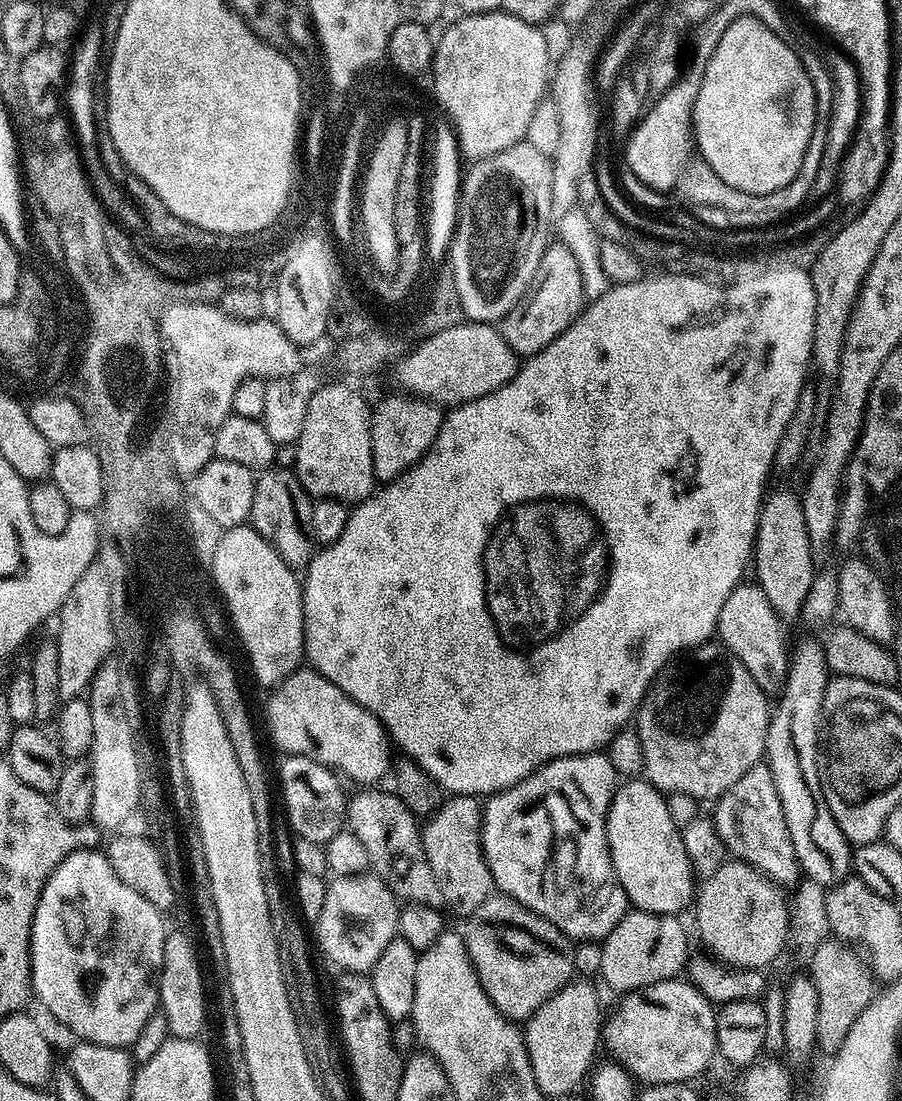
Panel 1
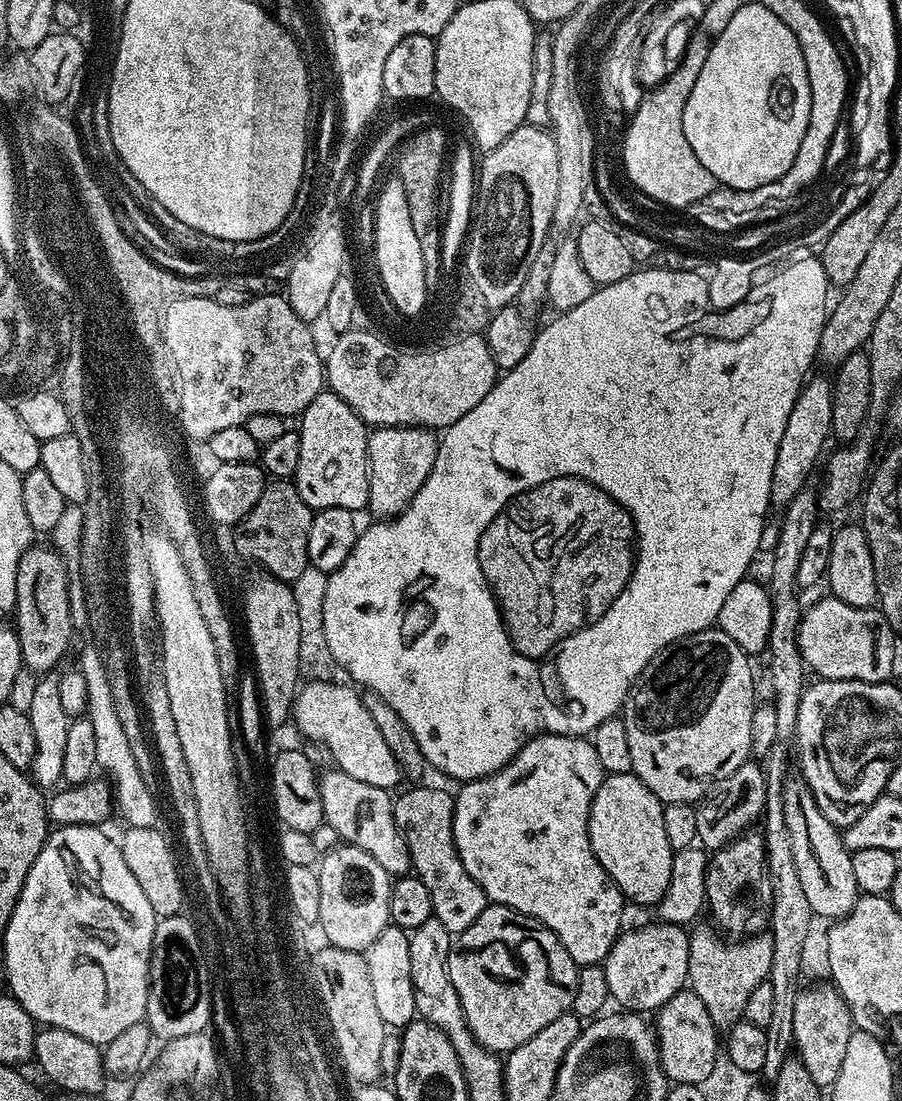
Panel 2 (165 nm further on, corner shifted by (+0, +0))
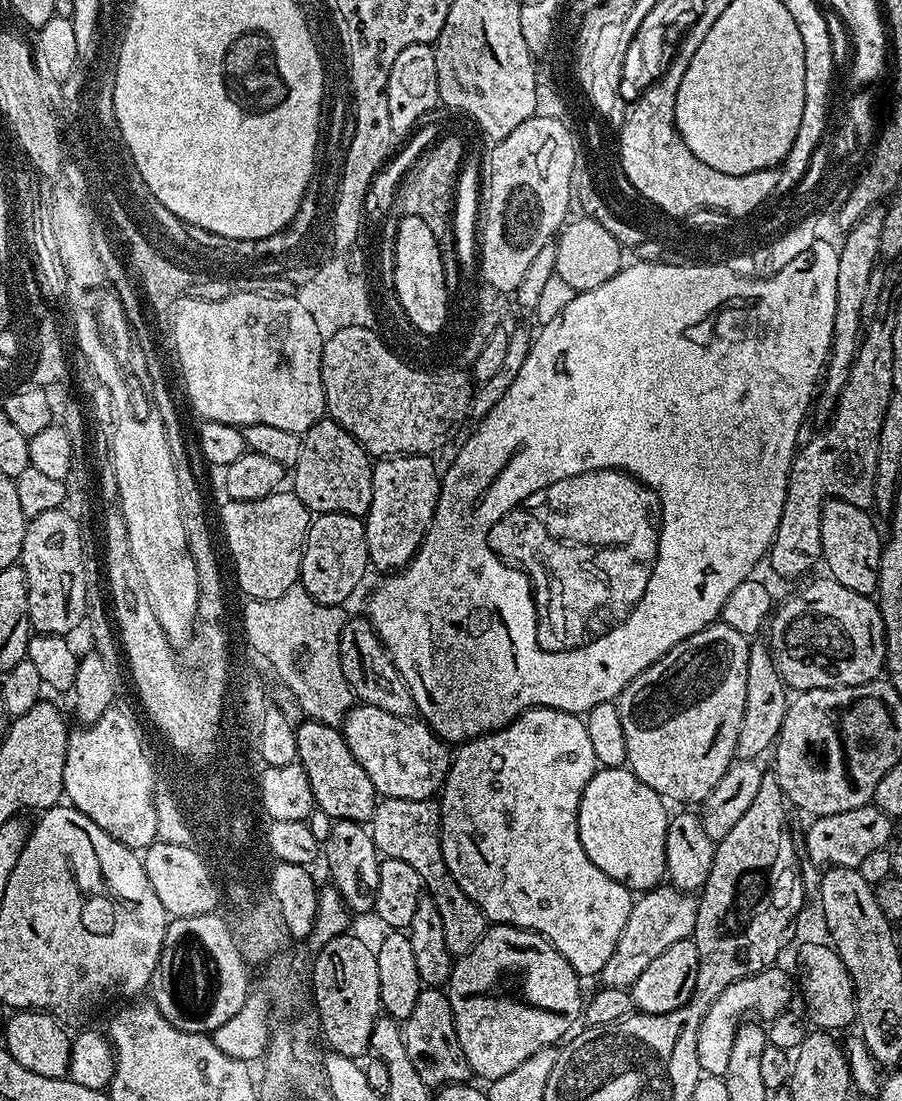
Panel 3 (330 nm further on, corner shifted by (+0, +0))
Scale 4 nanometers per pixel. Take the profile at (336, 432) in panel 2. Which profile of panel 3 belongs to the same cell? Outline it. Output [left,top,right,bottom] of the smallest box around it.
[290,418,372,518]

